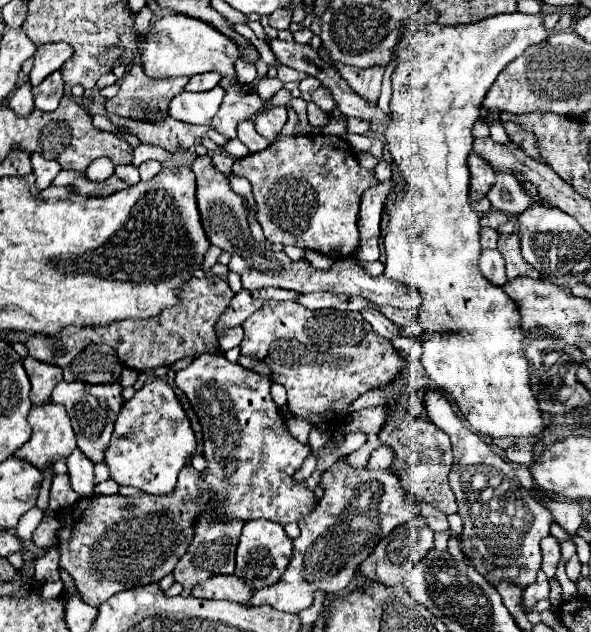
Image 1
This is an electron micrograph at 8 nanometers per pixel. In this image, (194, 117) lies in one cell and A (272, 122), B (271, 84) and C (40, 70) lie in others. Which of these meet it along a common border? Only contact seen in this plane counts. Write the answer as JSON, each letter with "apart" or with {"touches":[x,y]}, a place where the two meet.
{"A":"apart","B":"apart","C":"apart"}

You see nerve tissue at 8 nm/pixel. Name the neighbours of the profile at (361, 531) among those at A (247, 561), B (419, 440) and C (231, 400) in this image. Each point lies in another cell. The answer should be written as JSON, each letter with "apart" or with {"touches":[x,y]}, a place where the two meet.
{"A":{"touches":[284,570]},"B":{"touches":[400,481]},"C":{"touches":[308,513]}}

